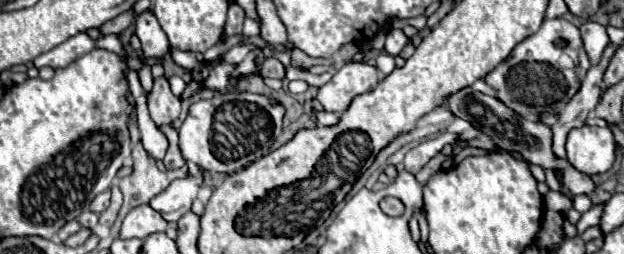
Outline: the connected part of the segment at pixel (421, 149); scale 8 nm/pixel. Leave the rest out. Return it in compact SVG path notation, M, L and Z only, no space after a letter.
M440 134L436 138L430 138L430 140L424 140L420 142L416 148L412 148L406 158L404 158L404 168L406 172L410 174L416 174L424 164L428 164L436 154L442 152L442 148L446 144L452 144L456 140L454 134Z

